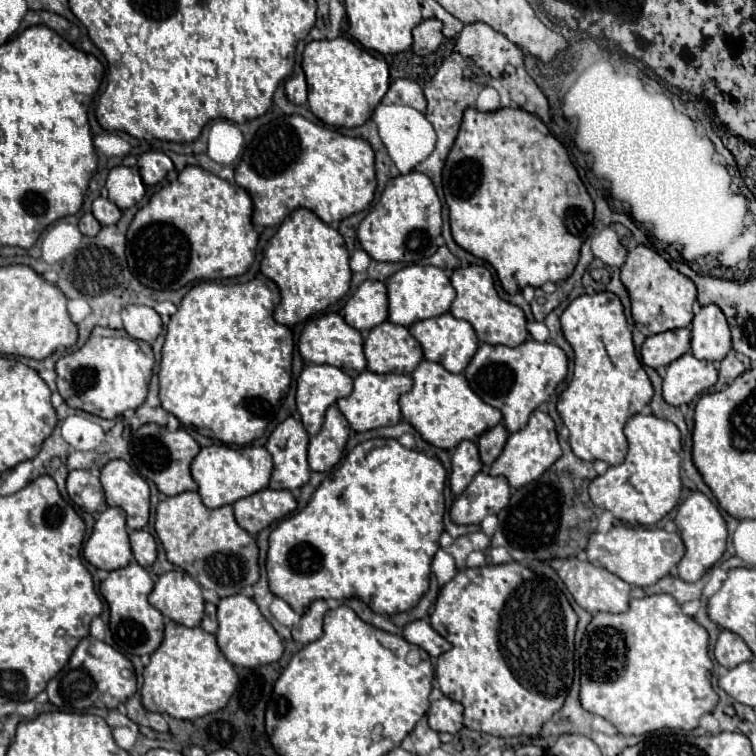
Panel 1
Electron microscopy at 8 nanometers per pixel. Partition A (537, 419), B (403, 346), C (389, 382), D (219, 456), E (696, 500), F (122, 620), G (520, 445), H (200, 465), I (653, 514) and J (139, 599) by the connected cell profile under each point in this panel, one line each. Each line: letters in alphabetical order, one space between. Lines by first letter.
A G
B
C
D H
E
F J
I

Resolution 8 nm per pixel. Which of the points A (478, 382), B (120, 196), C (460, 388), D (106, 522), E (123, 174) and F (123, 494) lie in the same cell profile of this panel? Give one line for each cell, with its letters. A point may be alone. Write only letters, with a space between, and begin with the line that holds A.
A
B E
C
D
F

